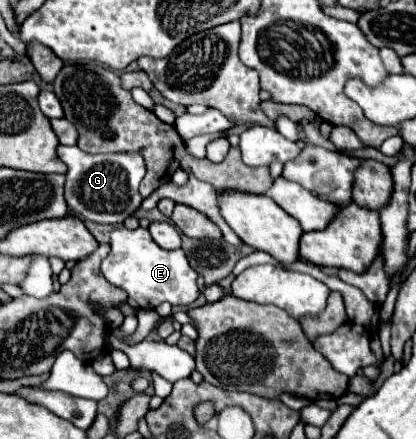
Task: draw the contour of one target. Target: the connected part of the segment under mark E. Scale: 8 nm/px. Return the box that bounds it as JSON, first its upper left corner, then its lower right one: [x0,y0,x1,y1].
[102,228,198,308]

